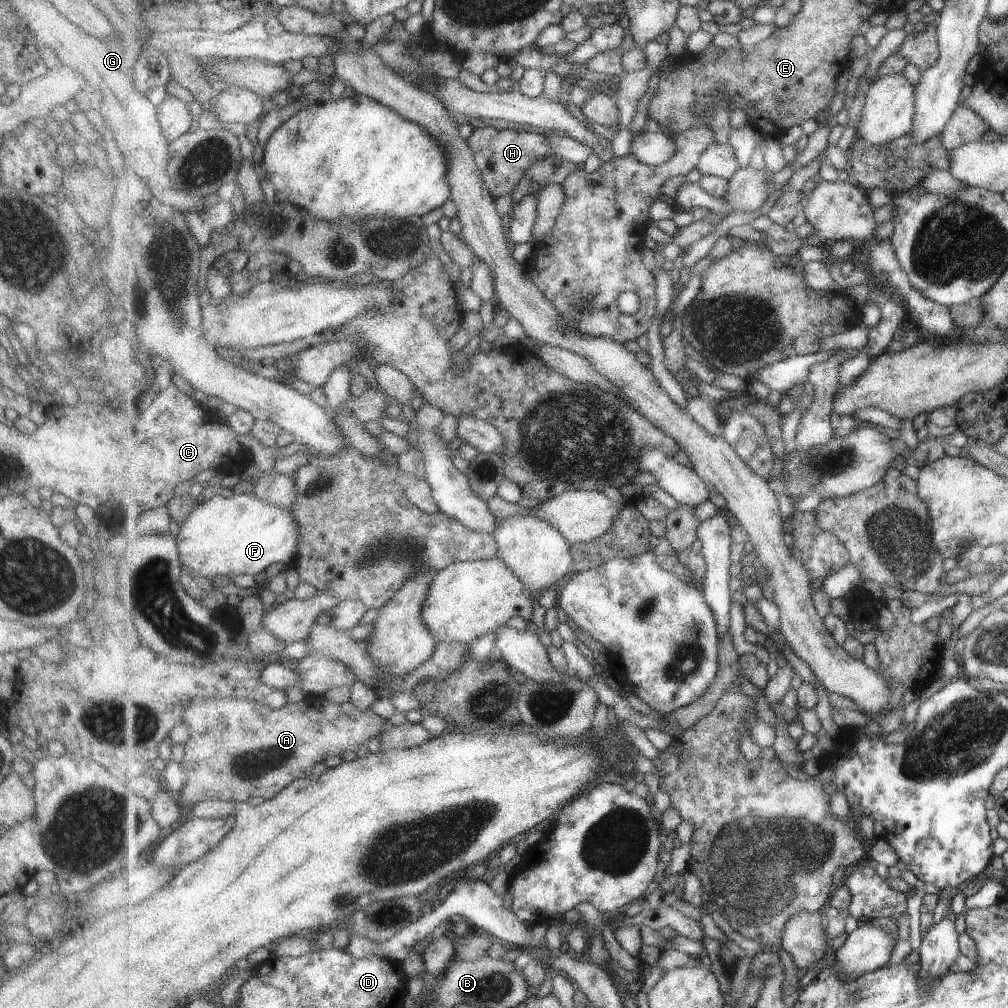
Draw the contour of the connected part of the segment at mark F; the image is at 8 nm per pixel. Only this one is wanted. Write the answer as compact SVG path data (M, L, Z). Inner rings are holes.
M255 493L235 494L230 498L216 495L198 504L180 526L177 539L182 568L212 580L218 576L256 576L266 572L272 564L291 566L295 564L297 546L303 537L293 508L280 508Z

